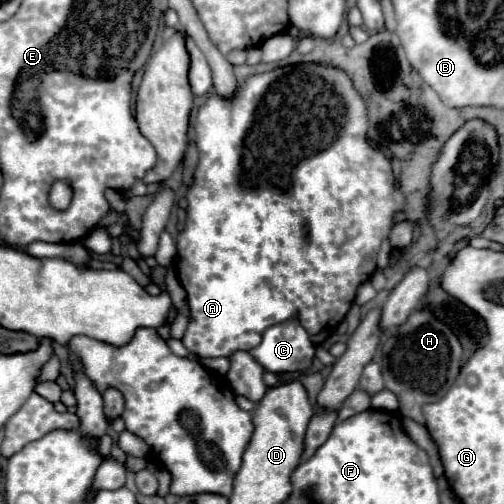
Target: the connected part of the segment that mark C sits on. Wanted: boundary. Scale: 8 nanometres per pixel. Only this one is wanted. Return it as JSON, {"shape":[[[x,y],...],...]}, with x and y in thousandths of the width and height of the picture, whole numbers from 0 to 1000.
{"shape":[[[591,637],[540,645],[496,704],[536,740],[607,740],[619,728],[627,688]]]}

